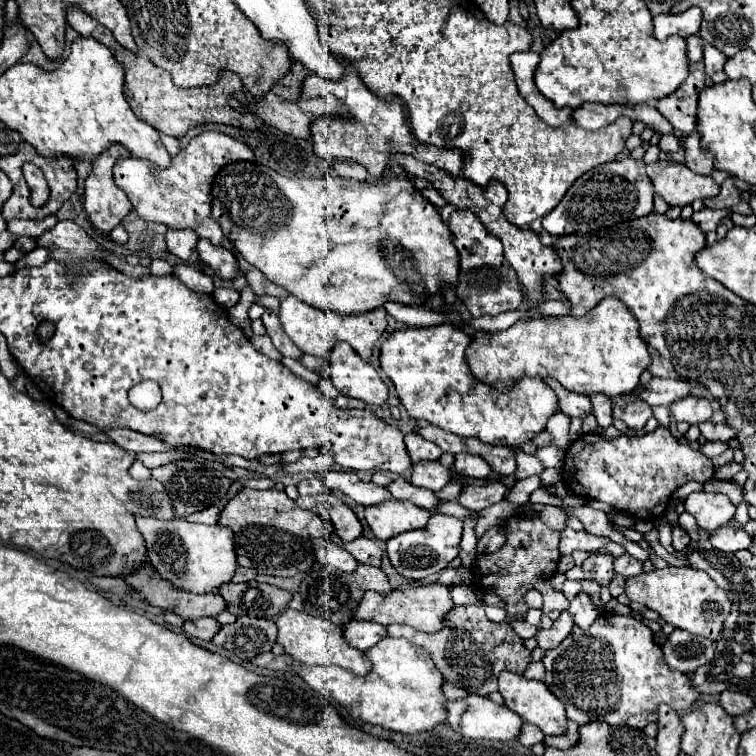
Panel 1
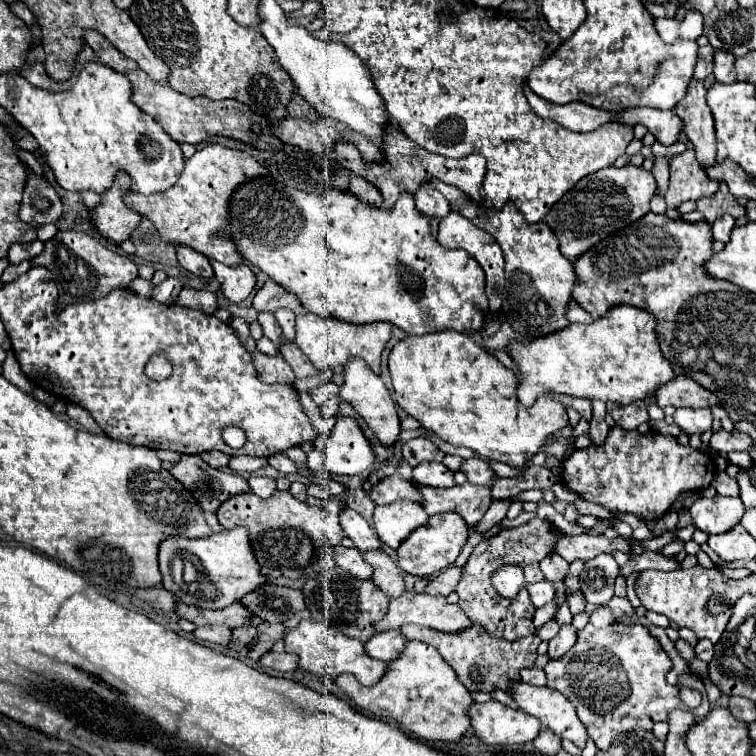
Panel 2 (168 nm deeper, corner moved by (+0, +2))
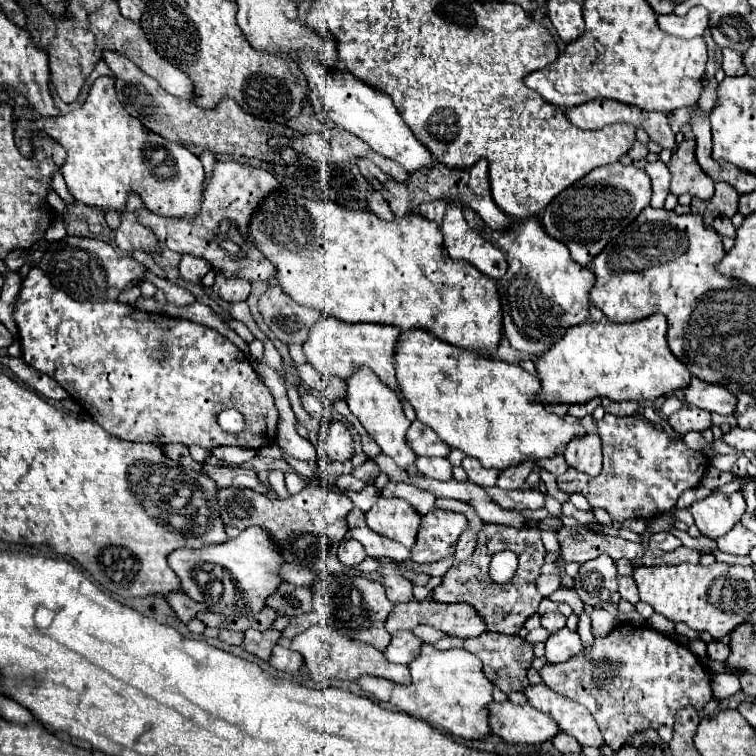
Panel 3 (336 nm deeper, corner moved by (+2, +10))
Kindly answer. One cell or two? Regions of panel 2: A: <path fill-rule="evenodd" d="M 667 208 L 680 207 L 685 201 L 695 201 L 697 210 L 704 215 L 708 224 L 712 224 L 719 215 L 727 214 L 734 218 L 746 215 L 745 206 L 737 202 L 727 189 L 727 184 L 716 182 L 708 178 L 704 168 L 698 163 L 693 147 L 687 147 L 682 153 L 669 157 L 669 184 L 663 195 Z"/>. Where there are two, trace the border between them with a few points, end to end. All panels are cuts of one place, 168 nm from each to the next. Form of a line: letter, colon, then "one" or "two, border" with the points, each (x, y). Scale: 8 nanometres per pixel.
A: two, border (721, 184), (713, 194), (700, 196), (695, 202)

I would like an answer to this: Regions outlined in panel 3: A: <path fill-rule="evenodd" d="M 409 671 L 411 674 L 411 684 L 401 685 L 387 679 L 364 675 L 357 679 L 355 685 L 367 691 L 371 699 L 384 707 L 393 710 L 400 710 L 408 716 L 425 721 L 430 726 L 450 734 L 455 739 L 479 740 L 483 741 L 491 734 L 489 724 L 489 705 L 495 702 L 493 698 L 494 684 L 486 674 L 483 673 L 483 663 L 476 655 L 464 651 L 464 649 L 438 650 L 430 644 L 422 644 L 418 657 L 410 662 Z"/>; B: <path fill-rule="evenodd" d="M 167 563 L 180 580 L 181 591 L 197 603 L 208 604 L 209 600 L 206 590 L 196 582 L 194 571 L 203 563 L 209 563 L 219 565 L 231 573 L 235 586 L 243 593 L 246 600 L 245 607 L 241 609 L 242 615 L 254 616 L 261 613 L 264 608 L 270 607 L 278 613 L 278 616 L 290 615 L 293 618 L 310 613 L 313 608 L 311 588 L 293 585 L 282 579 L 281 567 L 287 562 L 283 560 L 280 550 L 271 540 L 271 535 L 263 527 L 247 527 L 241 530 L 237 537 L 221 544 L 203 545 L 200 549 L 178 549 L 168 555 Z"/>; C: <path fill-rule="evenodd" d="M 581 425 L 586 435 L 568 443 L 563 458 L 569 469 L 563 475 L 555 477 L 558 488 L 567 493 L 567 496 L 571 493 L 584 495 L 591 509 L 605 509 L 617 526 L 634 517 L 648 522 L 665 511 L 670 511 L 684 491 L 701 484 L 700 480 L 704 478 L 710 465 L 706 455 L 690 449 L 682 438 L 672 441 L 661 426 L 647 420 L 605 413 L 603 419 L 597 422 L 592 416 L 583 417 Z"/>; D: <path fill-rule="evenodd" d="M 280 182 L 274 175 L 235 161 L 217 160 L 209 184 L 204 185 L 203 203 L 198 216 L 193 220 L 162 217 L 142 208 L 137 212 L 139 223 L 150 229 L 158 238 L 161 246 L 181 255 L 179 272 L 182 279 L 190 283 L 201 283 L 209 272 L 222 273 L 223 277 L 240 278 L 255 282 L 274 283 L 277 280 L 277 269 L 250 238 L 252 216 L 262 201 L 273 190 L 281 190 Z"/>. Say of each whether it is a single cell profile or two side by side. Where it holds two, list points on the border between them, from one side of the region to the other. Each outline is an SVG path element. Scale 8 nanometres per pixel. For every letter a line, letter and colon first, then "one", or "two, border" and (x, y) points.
A: one
B: two, border (284, 582), (266, 601), (267, 606)
C: two, border (597, 422), (602, 446), (600, 471), (596, 476), (590, 476), (576, 468), (569, 468)
D: two, border (181, 256), (189, 254), (202, 258), (211, 270)

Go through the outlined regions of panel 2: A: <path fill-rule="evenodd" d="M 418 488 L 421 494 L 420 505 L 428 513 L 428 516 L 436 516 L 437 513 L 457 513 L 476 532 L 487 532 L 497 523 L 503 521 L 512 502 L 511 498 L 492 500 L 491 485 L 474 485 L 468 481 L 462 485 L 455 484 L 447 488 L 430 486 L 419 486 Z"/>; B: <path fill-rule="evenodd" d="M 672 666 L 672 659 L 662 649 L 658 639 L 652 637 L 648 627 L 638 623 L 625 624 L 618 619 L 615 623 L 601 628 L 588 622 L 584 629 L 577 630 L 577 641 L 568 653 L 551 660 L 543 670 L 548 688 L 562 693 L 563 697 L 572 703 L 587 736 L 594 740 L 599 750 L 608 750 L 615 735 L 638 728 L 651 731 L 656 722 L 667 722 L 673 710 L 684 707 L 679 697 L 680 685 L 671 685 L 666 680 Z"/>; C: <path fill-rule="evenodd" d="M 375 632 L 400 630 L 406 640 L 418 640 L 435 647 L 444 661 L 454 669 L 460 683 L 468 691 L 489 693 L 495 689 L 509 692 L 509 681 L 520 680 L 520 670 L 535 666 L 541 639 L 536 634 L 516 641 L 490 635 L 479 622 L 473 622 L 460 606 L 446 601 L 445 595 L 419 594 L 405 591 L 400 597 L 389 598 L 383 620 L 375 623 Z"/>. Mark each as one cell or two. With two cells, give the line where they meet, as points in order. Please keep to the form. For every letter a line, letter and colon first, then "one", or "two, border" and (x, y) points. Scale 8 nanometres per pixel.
A: two, border (492, 500), (484, 514), (472, 527)
B: one
C: two, border (472, 621), (465, 628), (452, 633), (412, 623), (404, 624), (398, 629)

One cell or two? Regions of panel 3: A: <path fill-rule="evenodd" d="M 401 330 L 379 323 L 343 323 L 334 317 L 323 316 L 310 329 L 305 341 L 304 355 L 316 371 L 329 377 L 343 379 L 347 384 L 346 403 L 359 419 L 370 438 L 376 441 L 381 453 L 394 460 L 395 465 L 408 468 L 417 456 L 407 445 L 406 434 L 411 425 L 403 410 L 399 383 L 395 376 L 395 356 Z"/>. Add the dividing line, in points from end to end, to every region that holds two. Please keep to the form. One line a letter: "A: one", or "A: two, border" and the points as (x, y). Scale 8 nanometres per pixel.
A: two, border (346, 381), (360, 366), (367, 366), (388, 387), (399, 393)

